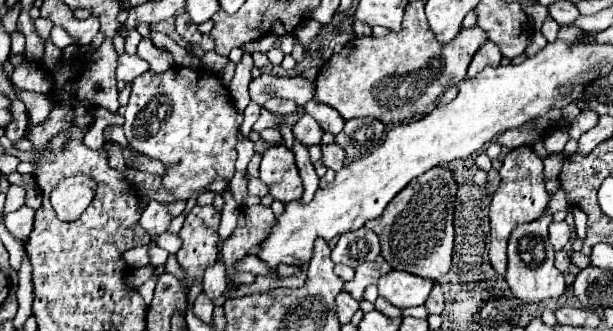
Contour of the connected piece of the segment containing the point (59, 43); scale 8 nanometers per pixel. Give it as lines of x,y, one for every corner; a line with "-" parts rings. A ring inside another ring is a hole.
54,26
52,28
52,33
50,33
50,37
52,37
52,41
54,41
54,45
56,47
60,47
60,49
64,49
64,47
68,47
68,45
75,45
77,43
68,33
60,26

